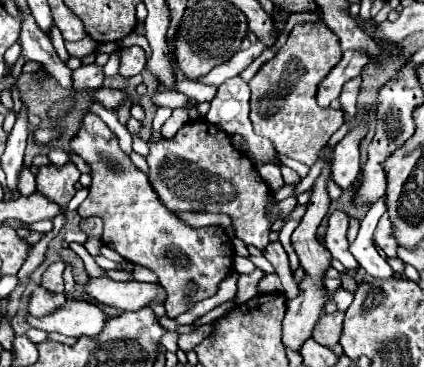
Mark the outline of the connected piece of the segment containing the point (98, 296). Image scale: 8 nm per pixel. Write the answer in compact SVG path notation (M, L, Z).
M90 278L84 284L84 292L98 304L112 306L120 312L140 310L150 302L164 304L166 292L160 284L144 282L114 282L110 278Z

